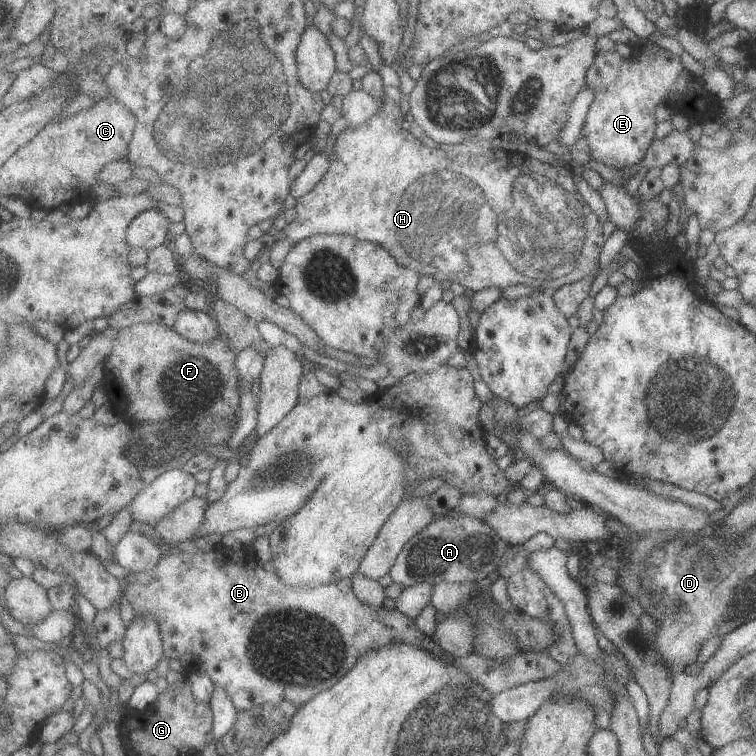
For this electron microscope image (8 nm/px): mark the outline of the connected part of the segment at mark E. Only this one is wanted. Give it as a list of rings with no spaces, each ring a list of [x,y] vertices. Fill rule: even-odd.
[[[663,49],[657,50],[654,56],[641,53],[634,55],[632,59],[621,58],[614,50],[597,51],[594,62],[587,70],[584,82],[585,86],[593,90],[593,101],[584,119],[583,137],[589,147],[590,160],[602,163],[609,168],[624,169],[639,166],[653,140],[657,124],[654,118],[657,104],[673,102],[675,110],[683,112],[686,118],[693,118],[694,122],[721,117],[720,105],[709,104],[709,100],[714,102],[717,98],[705,90],[703,80],[691,78],[690,72],[681,66],[680,57]]]

